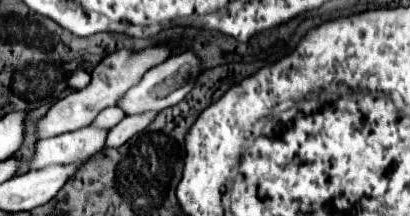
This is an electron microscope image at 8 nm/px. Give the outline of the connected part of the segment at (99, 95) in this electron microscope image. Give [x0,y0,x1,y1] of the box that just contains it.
[33,46,171,140]

